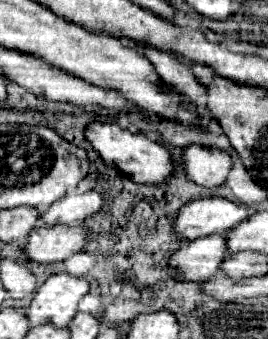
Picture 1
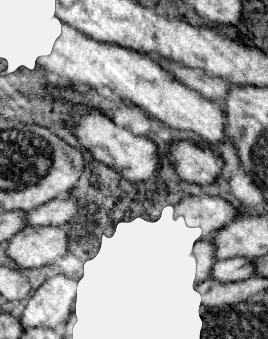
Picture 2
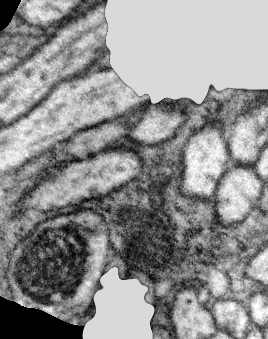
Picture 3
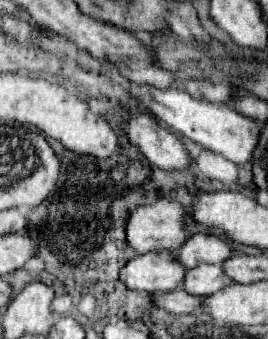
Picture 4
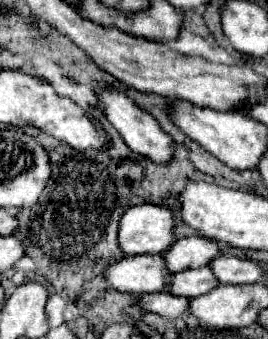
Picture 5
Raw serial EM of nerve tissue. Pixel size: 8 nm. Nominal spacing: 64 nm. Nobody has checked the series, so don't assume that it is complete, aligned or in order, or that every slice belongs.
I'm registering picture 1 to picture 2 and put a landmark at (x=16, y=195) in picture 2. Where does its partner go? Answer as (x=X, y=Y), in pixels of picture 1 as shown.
(x=16, y=195)

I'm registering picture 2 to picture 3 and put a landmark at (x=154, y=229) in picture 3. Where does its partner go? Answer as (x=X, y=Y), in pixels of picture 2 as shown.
(x=98, y=221)

